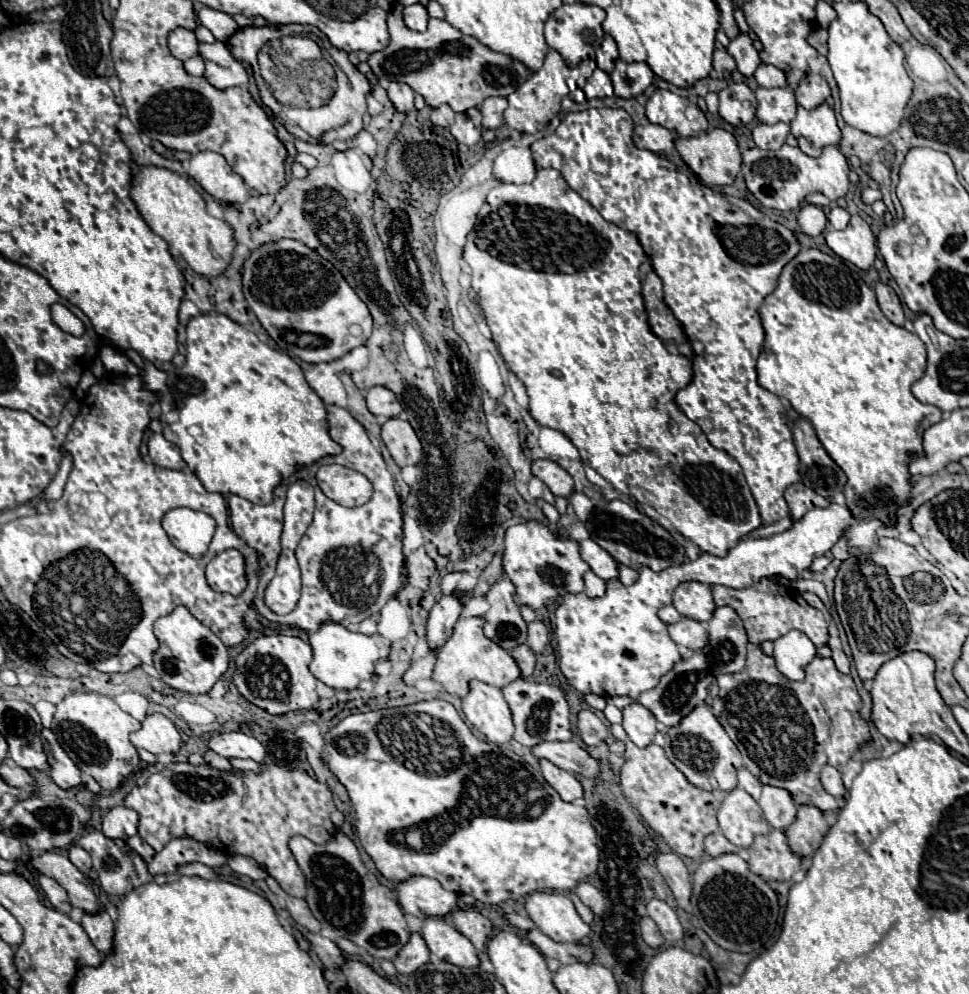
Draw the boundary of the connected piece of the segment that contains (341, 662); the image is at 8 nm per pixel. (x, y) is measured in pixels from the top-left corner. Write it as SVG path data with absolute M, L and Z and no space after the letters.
M329 622L321 624L317 632L309 632L309 644L313 648L313 662L309 666L311 674L327 684L333 690L355 690L363 680L369 680L375 674L375 664L385 662L389 658L391 642L379 634L365 636L357 632L349 632L341 624Z

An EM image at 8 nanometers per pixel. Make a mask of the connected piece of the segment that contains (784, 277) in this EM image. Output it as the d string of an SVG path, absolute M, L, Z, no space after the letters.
M801 250L797 254L797 258L791 260L783 268L777 288L763 300L759 314L761 314L763 328L765 328L763 350L757 360L759 384L777 396L785 396L791 402L791 406L813 424L817 438L823 444L823 448L827 450L827 454L847 474L847 484L845 484L843 494L845 494L845 506L849 508L849 512L859 520L867 521L877 518L885 526L893 526L897 522L897 510L901 506L907 506L911 500L911 496L909 496L911 494L911 472L909 472L911 456L925 456L923 448L921 448L921 436L923 436L925 428L929 428L941 420L941 410L937 406L919 402L911 392L913 382L917 382L925 374L925 344L921 342L921 338L915 332L909 332L903 326L895 326L893 322L889 322L877 304L875 292L853 270L849 270L849 266L841 258L829 256L821 250Z

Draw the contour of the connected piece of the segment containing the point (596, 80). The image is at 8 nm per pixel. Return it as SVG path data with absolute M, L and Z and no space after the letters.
M596 68L587 80L583 91L588 99L614 96L614 89L608 73Z

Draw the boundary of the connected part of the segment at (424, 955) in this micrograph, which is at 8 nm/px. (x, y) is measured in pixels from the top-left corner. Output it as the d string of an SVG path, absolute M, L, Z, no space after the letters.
M411 934L411 940L393 958L393 964L395 964L395 968L397 968L399 974L413 974L427 960L429 960L429 948L425 946L423 938L417 936L417 934Z

